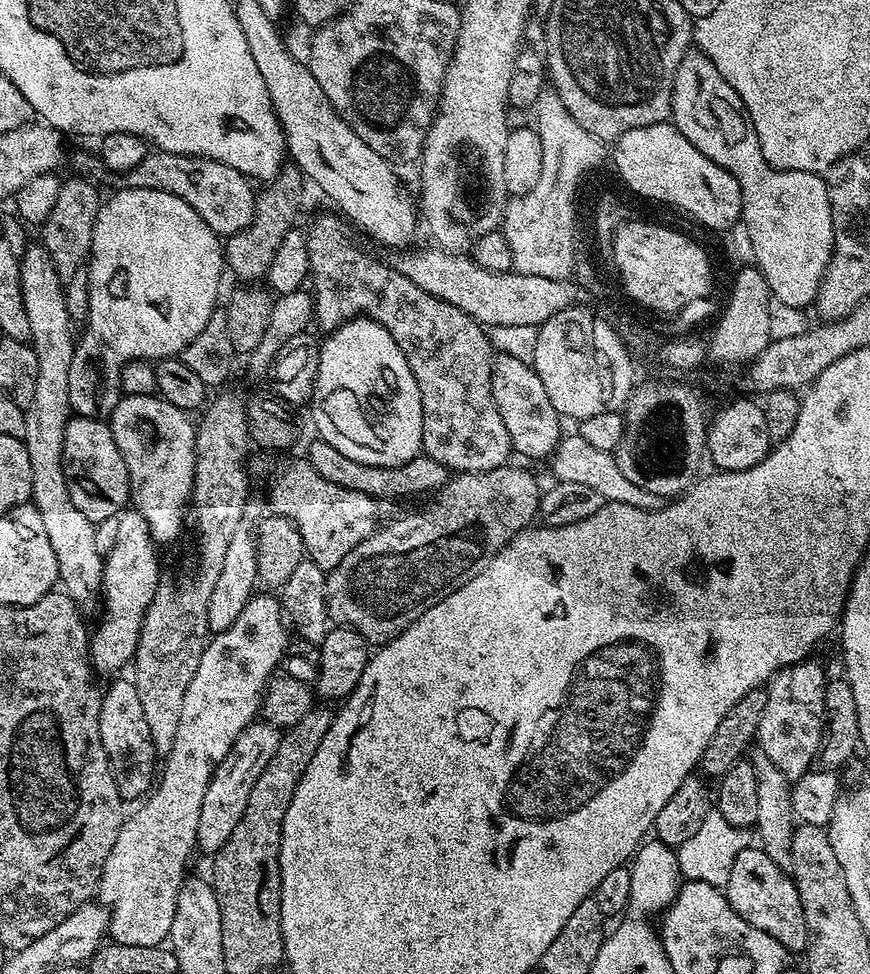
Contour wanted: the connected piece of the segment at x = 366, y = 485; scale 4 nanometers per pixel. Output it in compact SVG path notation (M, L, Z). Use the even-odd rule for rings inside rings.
M313 439L309 446L306 459L326 482L334 482L334 486L346 486L346 490L358 490L358 494L373 496L377 502L384 500L398 500L402 496L420 496L423 492L436 492L447 485L450 480L450 470L442 466L442 462L434 462L434 458L426 455L415 456L405 464L390 466L366 466L362 462L354 462L354 458L346 458L342 450L334 450L325 440Z

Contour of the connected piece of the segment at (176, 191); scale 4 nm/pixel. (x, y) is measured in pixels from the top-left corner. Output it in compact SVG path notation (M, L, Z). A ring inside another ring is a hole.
M152 150L149 151L146 158L142 158L142 162L138 162L138 166L134 166L134 170L123 173L122 180L130 188L149 188L150 190L160 188L164 192L182 198L182 202L186 202L192 207L200 215L202 222L206 222L206 226L210 226L210 230L221 238L227 238L233 236L236 232L246 230L246 226L250 226L250 222L256 213L257 193L254 191L253 181L238 170L210 158L183 156L173 152Z

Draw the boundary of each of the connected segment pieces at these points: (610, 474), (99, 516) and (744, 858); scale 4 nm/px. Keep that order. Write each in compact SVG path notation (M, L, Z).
M579 434L565 435L561 439L560 445L550 457L551 464L557 481L590 486L593 490L598 490L598 494L602 494L602 498L609 505L637 508L651 513L659 512L661 508L665 507L665 497L650 494L650 490L642 489L638 486L638 482L630 482L630 478L626 478L622 471L618 470L618 462L615 461L613 453L590 446L590 442L586 442L586 438L582 438Z
M73 415L65 430L64 468L74 505L95 522L111 521L130 500L128 467L114 442L111 427L94 416Z
M746 846L732 864L726 885L728 904L754 930L770 934L789 954L803 953L808 947L808 930L799 892L791 875L779 868L759 846Z

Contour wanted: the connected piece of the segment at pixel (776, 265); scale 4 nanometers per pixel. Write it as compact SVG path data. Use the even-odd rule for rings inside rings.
M696 50L685 60L681 59L676 66L676 77L672 80L672 115L671 123L710 162L722 166L738 182L742 190L744 210L742 224L745 224L746 235L753 246L751 259L755 267L766 278L773 297L781 305L799 310L815 305L816 296L820 293L820 282L828 271L828 263L833 260L836 251L836 231L834 218L830 210L830 194L827 179L819 172L782 172L779 168L771 168L760 149L758 130L754 130L754 122L734 86L718 74L718 66L710 62L710 58Z

